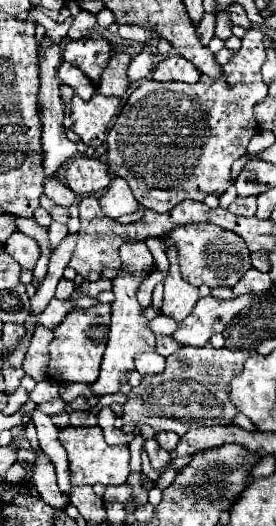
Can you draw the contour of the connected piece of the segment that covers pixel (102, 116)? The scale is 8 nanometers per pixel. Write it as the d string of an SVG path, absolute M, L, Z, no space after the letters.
M99 92L91 96L91 100L83 102L79 96L73 96L73 132L81 136L85 146L101 146L107 136L107 128L111 118L118 113L121 99L117 96L101 96Z

